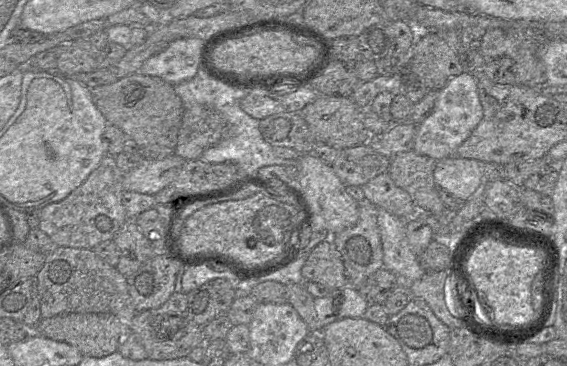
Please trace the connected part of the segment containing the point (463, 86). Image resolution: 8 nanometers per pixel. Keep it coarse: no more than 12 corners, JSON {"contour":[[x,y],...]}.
{"contour":[[475,76],[438,90],[414,151],[455,155],[483,117]]}

